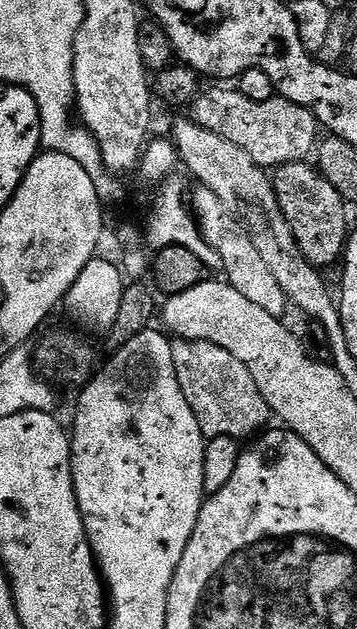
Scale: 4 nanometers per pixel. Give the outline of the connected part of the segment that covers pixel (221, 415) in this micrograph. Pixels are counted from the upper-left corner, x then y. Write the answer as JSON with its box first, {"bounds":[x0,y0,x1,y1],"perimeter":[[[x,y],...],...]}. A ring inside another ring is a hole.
{"bounds":[172,338,271,442],"perimeter":[[[177,338],[172,345],[175,374],[179,378],[183,398],[187,398],[187,406],[195,410],[199,430],[203,430],[206,441],[231,438],[241,442],[244,436],[256,437],[266,427],[264,424],[271,420],[269,407],[259,394],[259,386],[255,386],[255,378],[251,378],[251,370],[247,370],[239,358],[227,354],[223,346],[202,340]]]}

